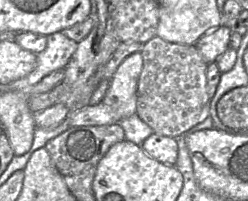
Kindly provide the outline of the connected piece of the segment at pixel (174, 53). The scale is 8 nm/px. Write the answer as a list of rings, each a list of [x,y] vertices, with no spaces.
[[[157,35],[144,44],[143,66],[137,84],[136,114],[154,133],[177,138],[210,114],[206,67],[195,45],[167,42]]]

